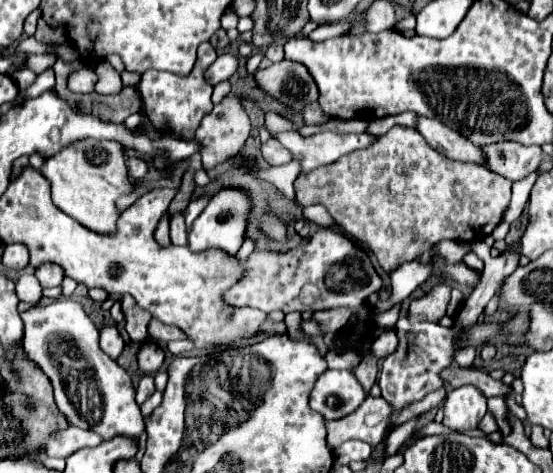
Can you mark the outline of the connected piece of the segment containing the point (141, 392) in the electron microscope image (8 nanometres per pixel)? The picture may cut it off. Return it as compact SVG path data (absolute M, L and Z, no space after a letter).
M144 375L140 379L140 385L136 389L136 397L134 399L136 399L138 405L142 405L144 399L148 399L152 393L154 393L154 377L152 375Z

